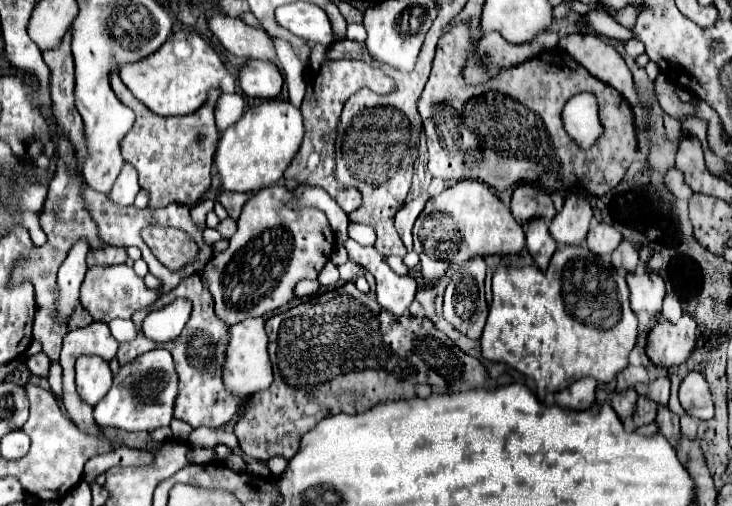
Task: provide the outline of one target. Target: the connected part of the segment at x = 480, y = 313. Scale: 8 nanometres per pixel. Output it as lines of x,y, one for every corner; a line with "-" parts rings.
475,258
469,264
465,264
465,270
457,270
447,288
445,288
445,304
443,304
443,316
445,320
459,330
461,334
479,340
485,320
487,320
487,302
485,302
485,290
483,290
483,280
485,280
485,260

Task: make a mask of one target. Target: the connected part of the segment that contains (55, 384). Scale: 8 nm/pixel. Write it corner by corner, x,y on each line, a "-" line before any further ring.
51,362
51,368
49,368
49,384
51,384
51,392
61,398
61,366
59,362

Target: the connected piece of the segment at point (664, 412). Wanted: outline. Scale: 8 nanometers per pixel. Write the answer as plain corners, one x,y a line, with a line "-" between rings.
659,406
657,408
657,424
659,424
659,432
675,446
677,436
679,436
679,416
673,414
667,406

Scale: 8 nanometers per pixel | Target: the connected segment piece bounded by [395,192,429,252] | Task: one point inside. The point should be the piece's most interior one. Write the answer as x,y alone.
408,214

